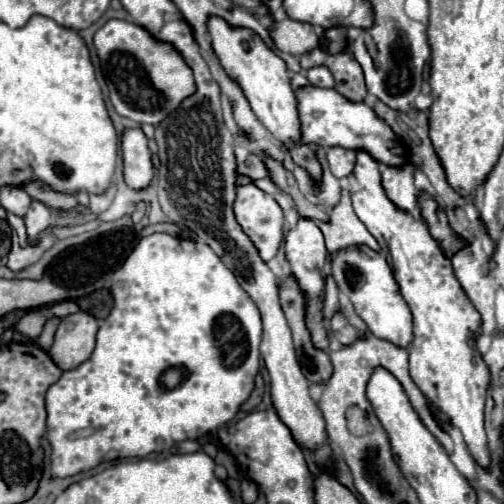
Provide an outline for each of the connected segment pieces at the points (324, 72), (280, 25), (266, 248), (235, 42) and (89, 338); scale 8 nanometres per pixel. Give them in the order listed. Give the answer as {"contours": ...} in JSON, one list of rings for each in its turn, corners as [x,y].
{"contours":[[[[315,66],[315,68],[309,68],[305,72],[307,80],[317,86],[317,88],[333,88],[335,82],[333,82],[333,74],[325,68],[325,66]]],[[[291,18],[275,20],[269,26],[269,34],[281,52],[289,52],[295,56],[301,56],[319,46],[319,36],[315,28],[311,24],[297,22]]],[[[247,184],[237,188],[233,212],[263,262],[269,262],[283,242],[283,210],[275,198],[261,192],[255,184]]],[[[221,18],[209,20],[209,34],[213,40],[213,50],[225,72],[241,84],[257,118],[287,148],[293,162],[305,170],[311,186],[315,188],[321,182],[321,164],[311,146],[301,142],[297,98],[291,88],[291,72],[285,68],[285,62],[273,50],[265,48],[265,44],[261,44],[261,40],[253,36],[253,32],[249,32],[247,28],[229,28],[229,24],[225,24],[225,20]]],[[[77,312],[59,322],[55,342],[51,346],[51,360],[61,370],[73,370],[83,364],[93,348],[97,334],[97,320],[87,312]]]]}

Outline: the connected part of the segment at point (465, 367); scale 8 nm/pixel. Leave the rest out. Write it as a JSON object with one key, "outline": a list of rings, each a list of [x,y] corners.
{"outline":[[[363,150],[357,154],[355,170],[349,174],[351,200],[355,214],[381,244],[387,262],[401,288],[405,302],[413,312],[413,342],[409,346],[409,372],[419,390],[457,426],[463,434],[469,454],[483,470],[489,470],[491,454],[485,434],[485,396],[491,384],[491,372],[475,348],[475,334],[481,328],[481,314],[475,310],[459,280],[453,274],[451,260],[429,236],[425,224],[415,224],[407,212],[397,212],[381,188],[379,164]]]}

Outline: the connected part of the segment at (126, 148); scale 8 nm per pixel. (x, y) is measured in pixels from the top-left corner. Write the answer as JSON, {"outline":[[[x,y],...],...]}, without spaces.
{"outline":[[[125,130],[123,142],[123,166],[125,166],[125,182],[133,190],[143,190],[153,180],[153,164],[151,164],[151,152],[147,148],[145,134],[135,130]]]}

